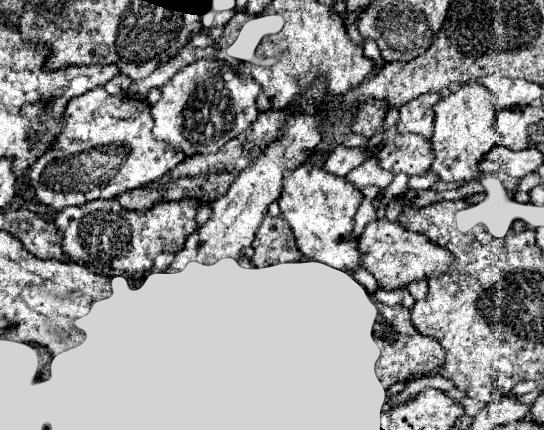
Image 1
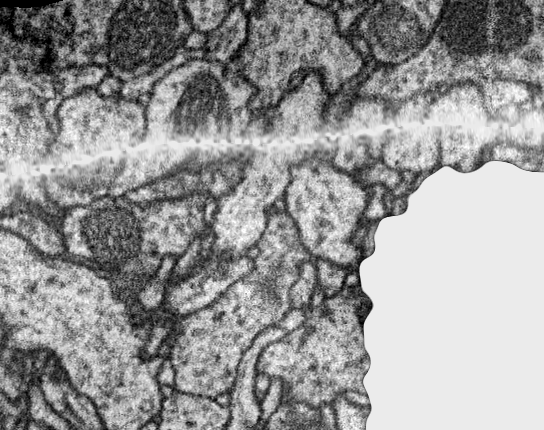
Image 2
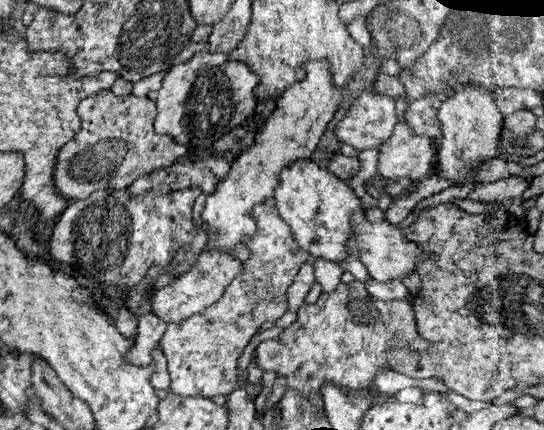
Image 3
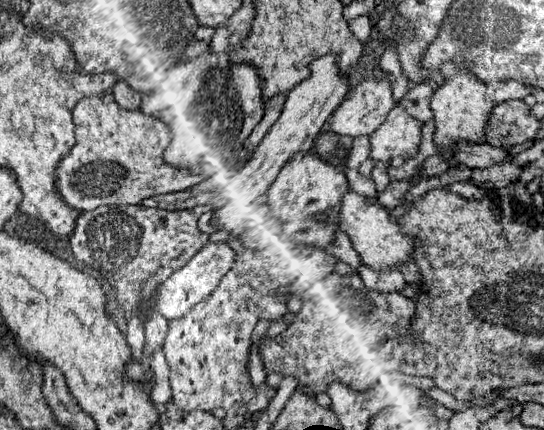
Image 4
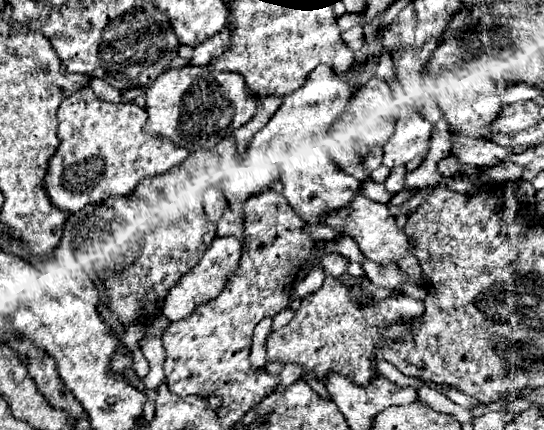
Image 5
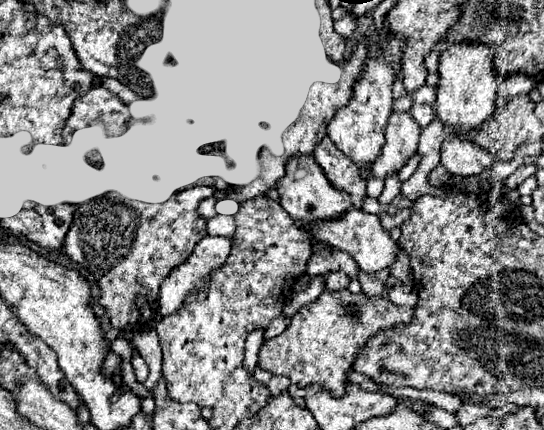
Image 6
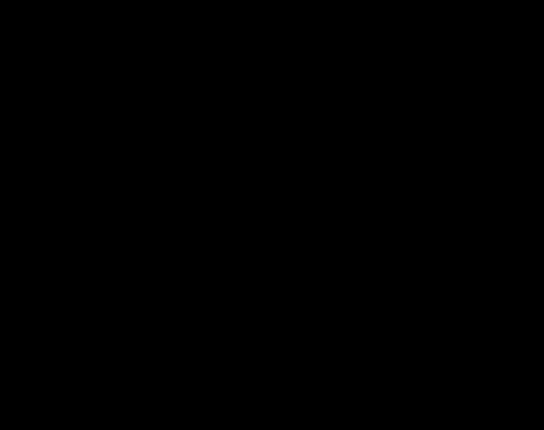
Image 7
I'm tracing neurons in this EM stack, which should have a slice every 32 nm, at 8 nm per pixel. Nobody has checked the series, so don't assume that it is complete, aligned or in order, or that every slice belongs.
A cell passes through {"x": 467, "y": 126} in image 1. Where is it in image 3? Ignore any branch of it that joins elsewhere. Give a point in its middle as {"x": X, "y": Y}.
{"x": 471, "y": 124}

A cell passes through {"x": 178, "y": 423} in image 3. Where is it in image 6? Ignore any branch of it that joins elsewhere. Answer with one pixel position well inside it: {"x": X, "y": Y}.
{"x": 171, "y": 417}

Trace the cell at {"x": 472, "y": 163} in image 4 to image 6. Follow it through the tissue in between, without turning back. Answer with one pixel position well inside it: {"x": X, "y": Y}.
{"x": 462, "y": 158}

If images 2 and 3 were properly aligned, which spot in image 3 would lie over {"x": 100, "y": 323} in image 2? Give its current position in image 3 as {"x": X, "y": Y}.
{"x": 87, "y": 327}

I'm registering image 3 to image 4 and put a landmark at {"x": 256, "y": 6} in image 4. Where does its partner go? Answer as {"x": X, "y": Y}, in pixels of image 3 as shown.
{"x": 250, "y": 5}

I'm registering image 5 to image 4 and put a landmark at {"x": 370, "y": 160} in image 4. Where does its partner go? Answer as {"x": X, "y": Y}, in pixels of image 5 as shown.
{"x": 384, "y": 167}

